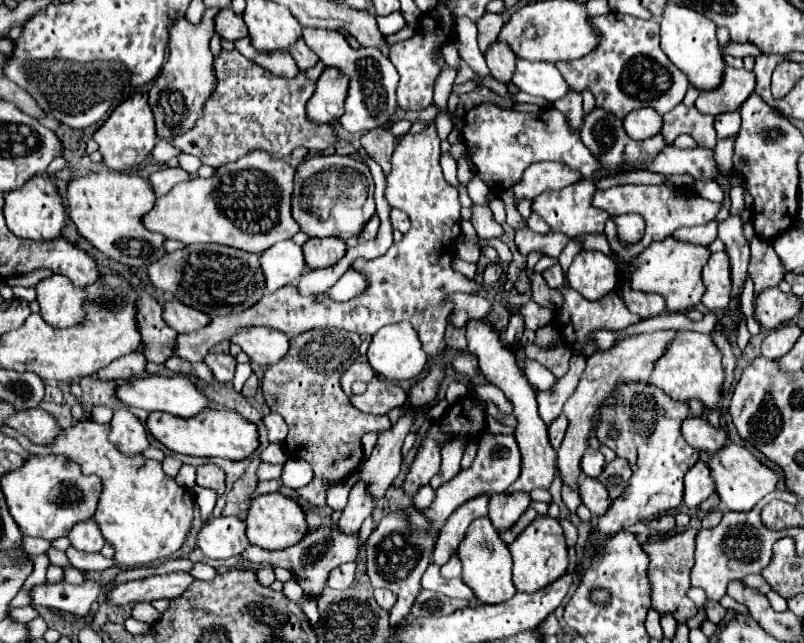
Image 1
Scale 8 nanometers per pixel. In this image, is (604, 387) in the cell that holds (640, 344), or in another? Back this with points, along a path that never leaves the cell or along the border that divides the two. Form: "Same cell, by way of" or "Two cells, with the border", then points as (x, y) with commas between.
Same cell, by way of (622, 366)

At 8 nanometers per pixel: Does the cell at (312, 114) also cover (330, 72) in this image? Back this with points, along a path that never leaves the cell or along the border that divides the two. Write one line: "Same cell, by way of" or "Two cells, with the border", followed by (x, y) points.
Same cell, by way of (323, 93)

